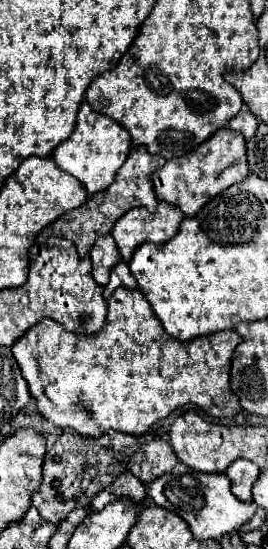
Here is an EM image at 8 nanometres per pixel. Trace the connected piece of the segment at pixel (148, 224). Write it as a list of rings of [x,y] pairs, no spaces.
[[[160,201],[158,211],[152,215],[142,207],[134,207],[116,221],[112,227],[112,237],[122,259],[128,263],[138,245],[146,241],[164,243],[172,239],[178,233],[182,219],[184,213],[174,209],[174,205],[166,205],[166,201]]]

